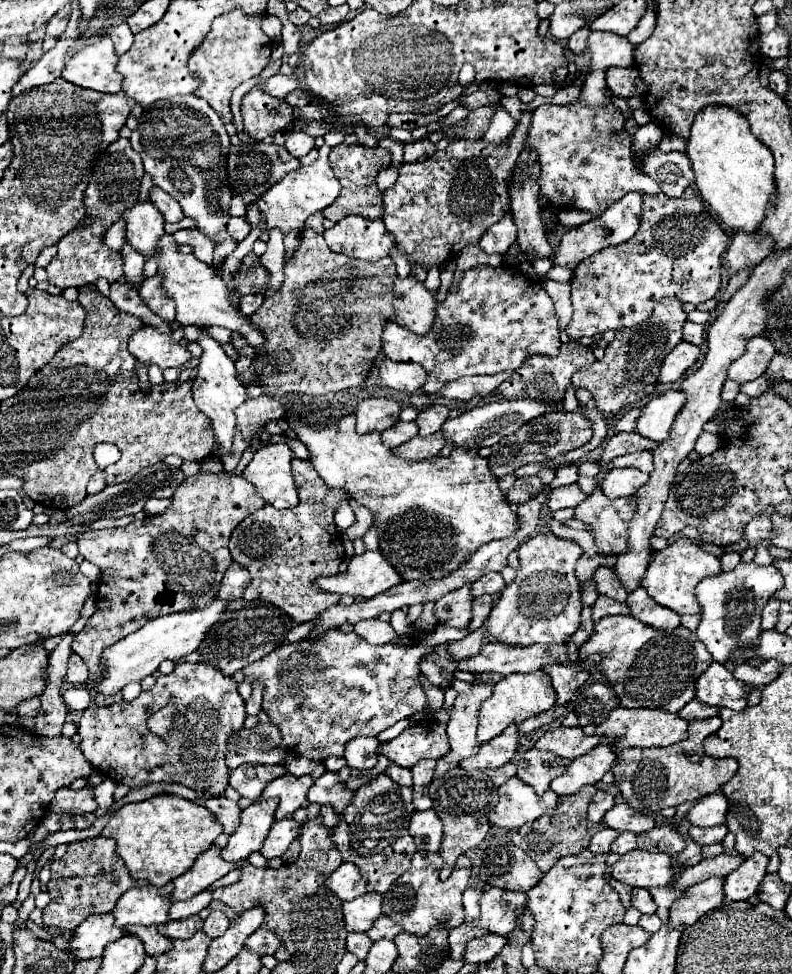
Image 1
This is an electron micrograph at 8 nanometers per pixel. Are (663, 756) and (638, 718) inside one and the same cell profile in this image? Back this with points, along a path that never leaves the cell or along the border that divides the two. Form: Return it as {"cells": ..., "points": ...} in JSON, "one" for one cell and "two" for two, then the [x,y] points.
{"cells":"two","points":[[617,751],[628,748],[669,747],[669,745],[674,745],[679,741],[687,739],[690,722]]}

